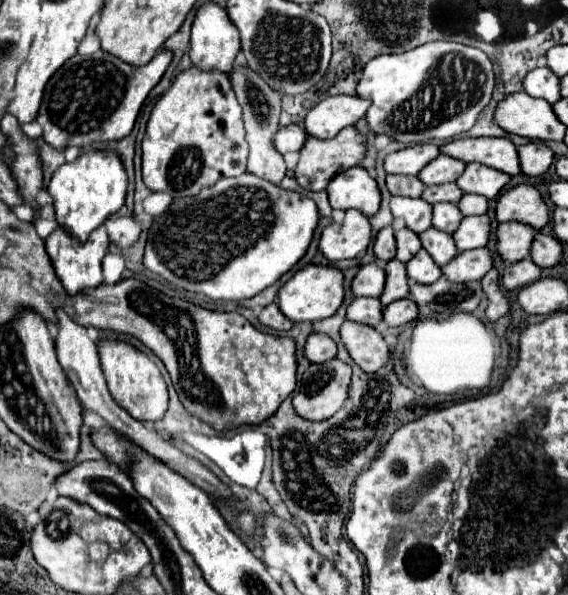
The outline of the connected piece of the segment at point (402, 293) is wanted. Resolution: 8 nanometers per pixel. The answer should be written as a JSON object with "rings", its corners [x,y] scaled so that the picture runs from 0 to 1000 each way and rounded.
{"rings":[[[685,437],[678,447],[678,461],[681,461],[678,484],[674,484],[674,494],[667,497],[671,514],[681,514],[692,504],[720,497],[720,474],[713,464],[713,444],[706,444],[699,437]]]}

